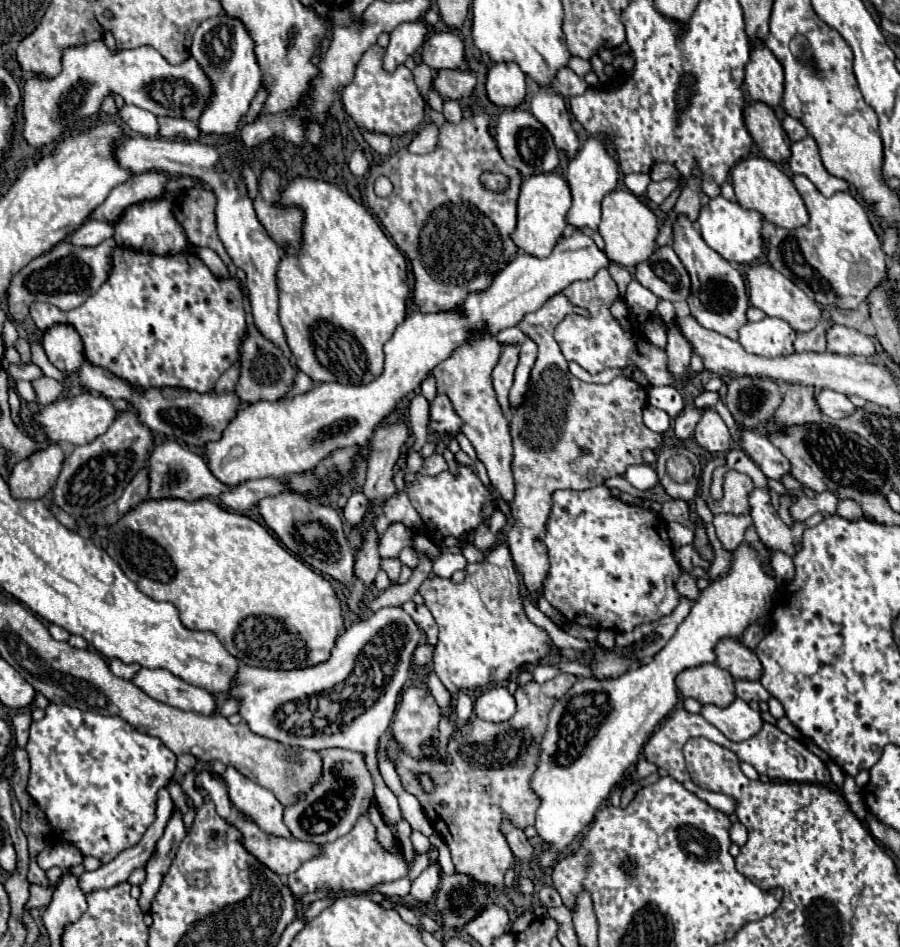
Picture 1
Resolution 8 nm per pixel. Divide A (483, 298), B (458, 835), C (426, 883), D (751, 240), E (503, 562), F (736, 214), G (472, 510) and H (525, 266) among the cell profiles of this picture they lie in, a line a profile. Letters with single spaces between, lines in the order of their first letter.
A H
B
C
D F
E
G

